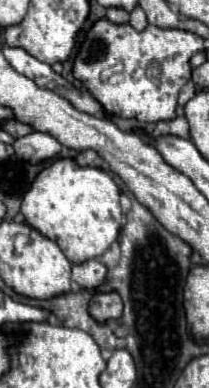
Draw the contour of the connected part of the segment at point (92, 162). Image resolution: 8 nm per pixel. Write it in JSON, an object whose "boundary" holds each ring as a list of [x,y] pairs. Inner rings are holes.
{"boundary":[[[87,149],[87,151],[81,151],[77,157],[75,157],[75,161],[79,163],[79,165],[83,165],[83,167],[103,167],[103,159],[101,159],[101,155],[97,153],[97,151],[93,151],[93,149]]]}

